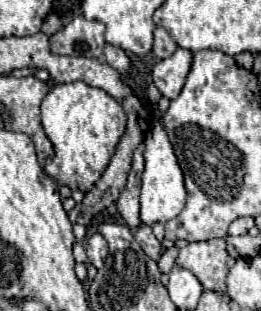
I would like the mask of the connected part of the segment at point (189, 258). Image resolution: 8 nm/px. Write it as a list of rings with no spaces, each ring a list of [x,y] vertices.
[[[224,239],[190,243],[178,251],[176,263],[192,271],[204,289],[222,291],[226,295],[226,275],[234,265],[234,259],[226,253]]]

